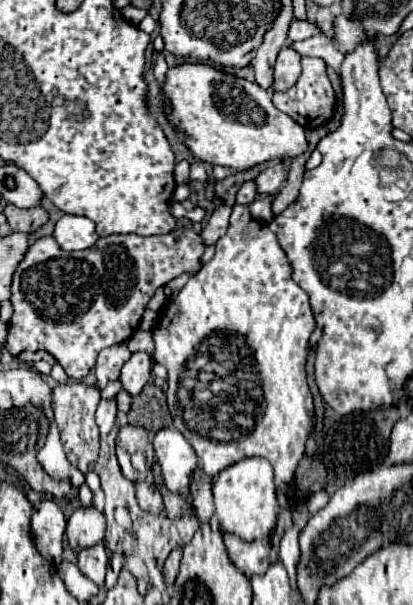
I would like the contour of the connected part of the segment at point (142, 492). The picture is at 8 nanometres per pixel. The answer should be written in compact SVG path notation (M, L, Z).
M137 483L137 503L143 511L151 515L159 515L163 511L161 493L149 483Z

